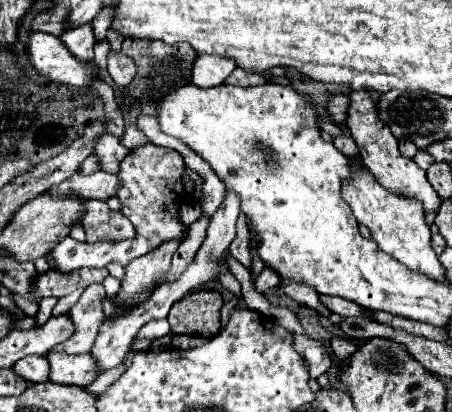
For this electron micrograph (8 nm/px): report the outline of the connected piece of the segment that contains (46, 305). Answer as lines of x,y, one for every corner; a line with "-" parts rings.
47,297
39,301
39,311
35,317
36,328
42,326
52,315
52,310
57,304
58,299
55,297

